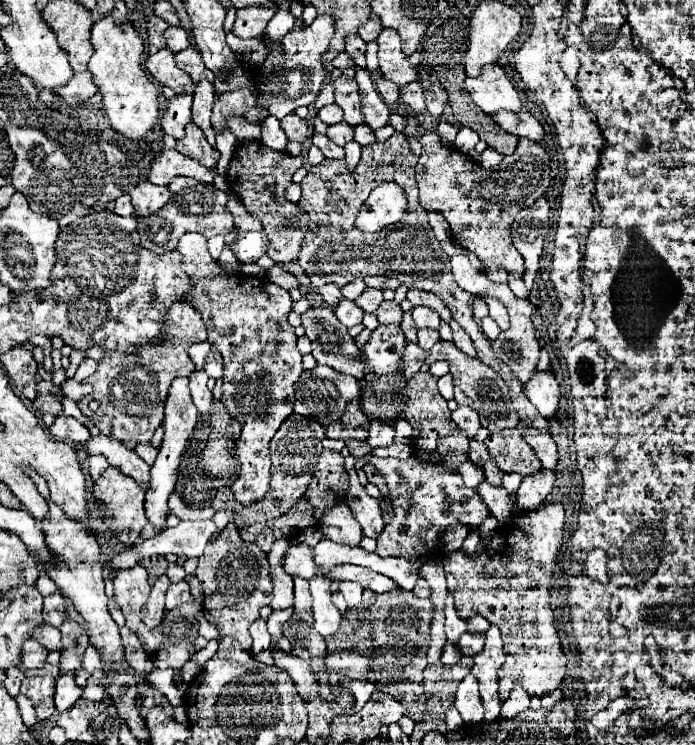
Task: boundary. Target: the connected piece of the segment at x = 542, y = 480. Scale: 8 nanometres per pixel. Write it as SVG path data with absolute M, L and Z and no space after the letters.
M541 468L533 476L525 476L515 494L515 506L519 510L539 508L545 502L547 494L551 492L553 482L555 482L555 472L549 472L547 468Z

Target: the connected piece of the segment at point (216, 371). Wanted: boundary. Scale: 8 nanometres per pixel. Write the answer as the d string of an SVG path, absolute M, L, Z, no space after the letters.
M211 350L211 352L207 354L205 372L207 372L211 378L221 378L221 374L223 374L223 360L221 360L221 354L219 354L217 350Z

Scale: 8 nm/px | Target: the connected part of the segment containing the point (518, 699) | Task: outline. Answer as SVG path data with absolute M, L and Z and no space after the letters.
M515 688L511 692L511 696L503 702L503 708L501 708L501 718L505 720L513 720L517 714L521 714L523 710L529 708L529 694L523 690L523 688Z

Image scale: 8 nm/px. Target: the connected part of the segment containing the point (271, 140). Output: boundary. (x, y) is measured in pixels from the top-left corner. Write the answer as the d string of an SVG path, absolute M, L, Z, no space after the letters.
M267 116L267 118L261 122L261 130L263 130L261 142L263 142L265 146L269 146L269 148L273 148L273 150L279 150L279 152L285 150L285 146L287 146L287 136L285 136L285 132L283 132L283 128L281 128L281 124L279 124L277 118Z

